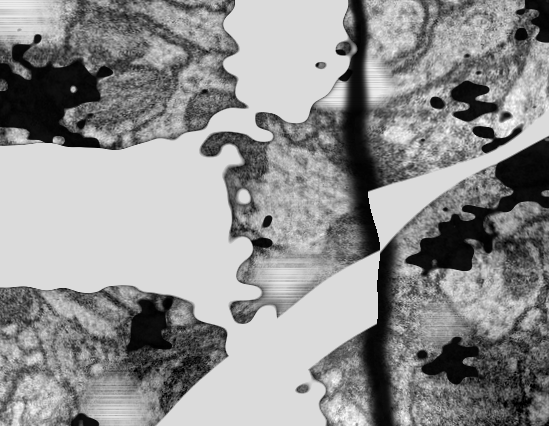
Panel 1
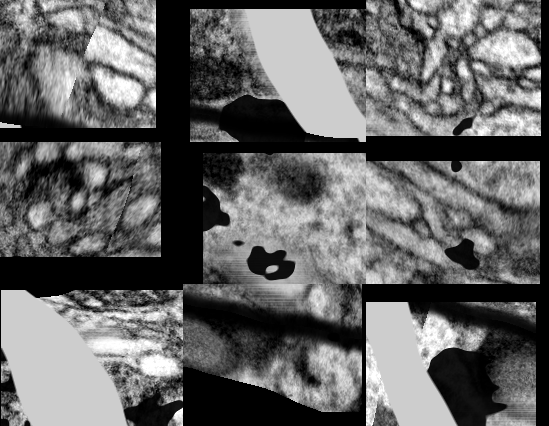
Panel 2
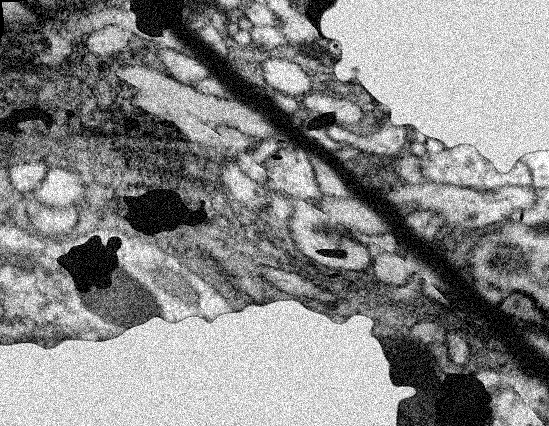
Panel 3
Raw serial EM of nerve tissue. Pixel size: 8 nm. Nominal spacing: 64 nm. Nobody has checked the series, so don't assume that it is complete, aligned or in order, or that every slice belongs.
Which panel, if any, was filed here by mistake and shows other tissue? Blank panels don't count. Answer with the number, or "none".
1

